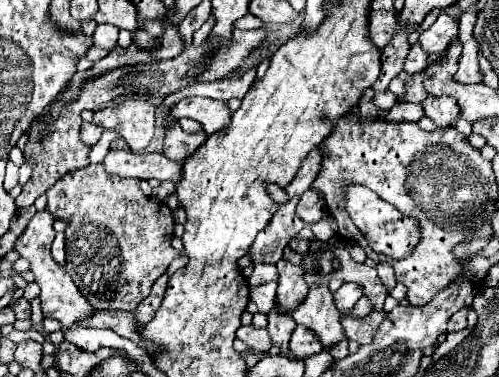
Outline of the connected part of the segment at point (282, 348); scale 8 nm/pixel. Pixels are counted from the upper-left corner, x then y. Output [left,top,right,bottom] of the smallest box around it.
[267,308,295,354]

